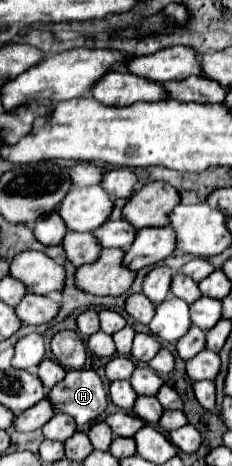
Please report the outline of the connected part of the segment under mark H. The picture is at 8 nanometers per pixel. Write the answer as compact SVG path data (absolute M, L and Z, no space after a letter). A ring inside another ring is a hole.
M67 370L63 382L49 388L45 398L55 402L57 414L71 414L77 426L95 420L107 406L107 392L95 370Z

